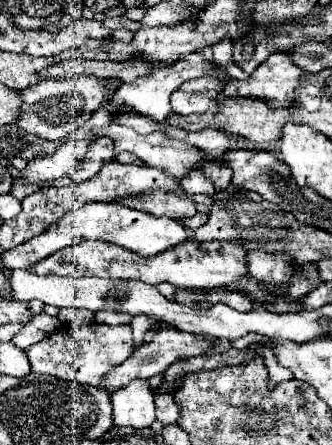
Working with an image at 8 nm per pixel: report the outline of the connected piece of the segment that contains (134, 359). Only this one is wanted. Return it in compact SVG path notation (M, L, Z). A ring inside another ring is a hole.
M163 324L163 328L157 332L157 336L155 336L155 340L153 340L151 344L141 344L141 346L133 352L133 356L129 356L129 360L125 360L125 364L119 364L117 368L113 368L113 372L109 372L109 376L105 376L105 386L103 386L103 388L109 390L109 392L115 392L115 390L127 386L131 380L137 380L137 378L139 378L139 380L149 380L149 378L155 376L155 374L163 374L177 358L181 358L181 356L185 356L185 358L201 356L201 354L205 354L213 344L215 344L213 338L209 338L209 340L197 340L195 334L181 332L181 330L173 328L173 326Z

